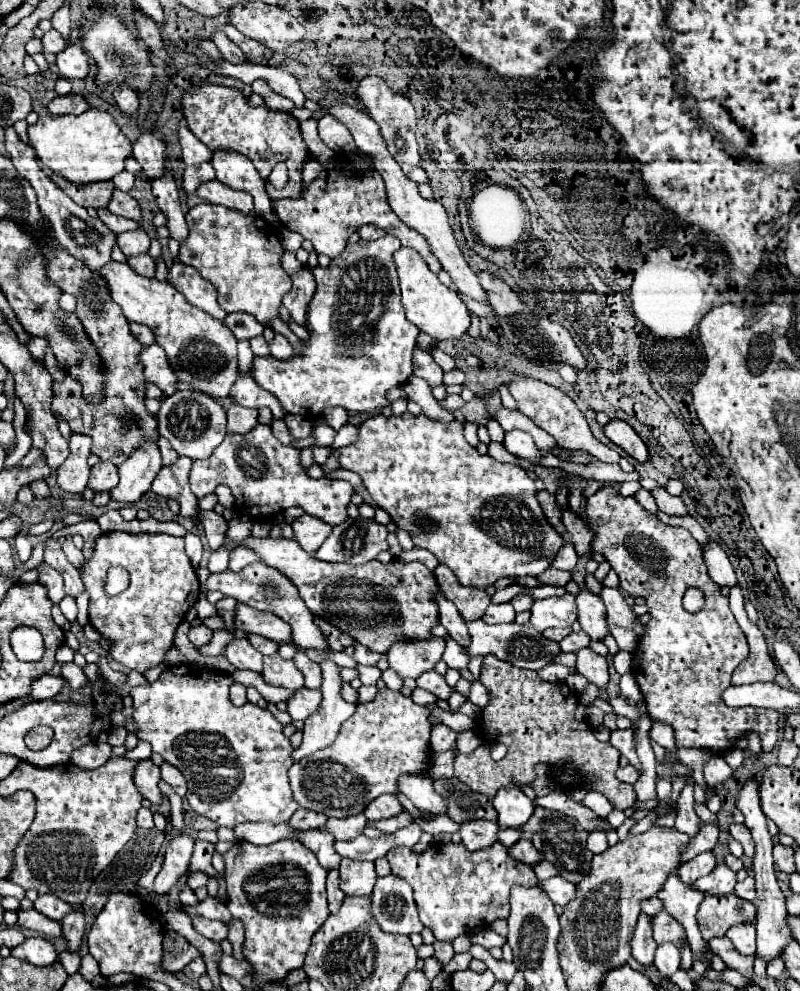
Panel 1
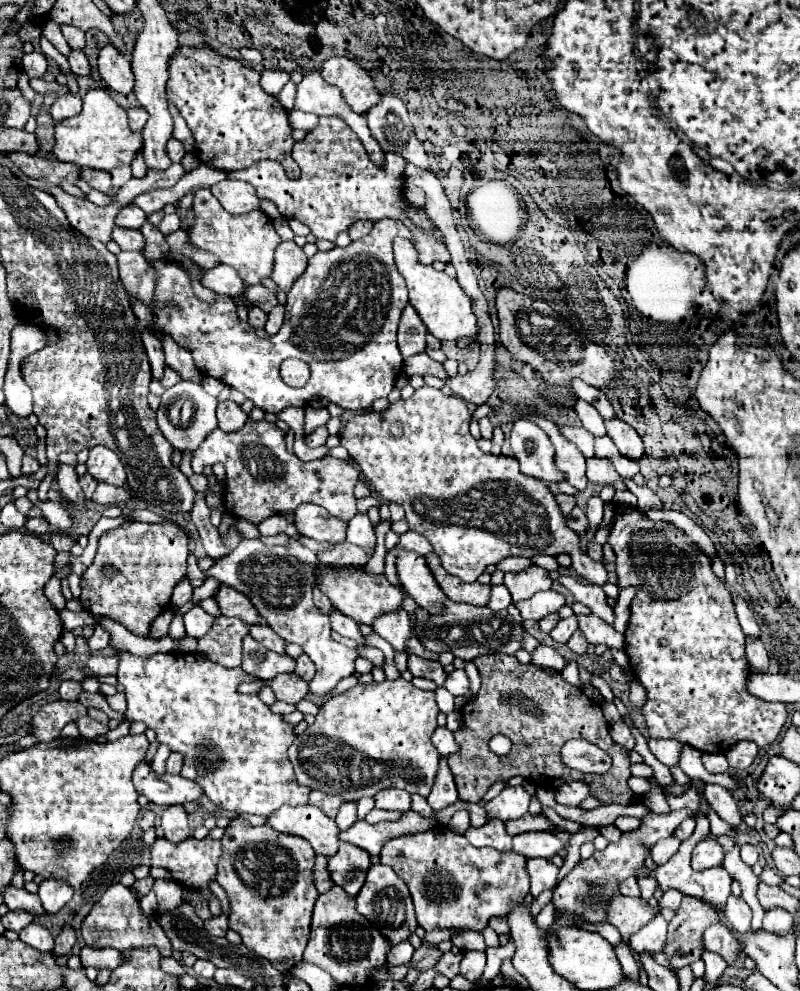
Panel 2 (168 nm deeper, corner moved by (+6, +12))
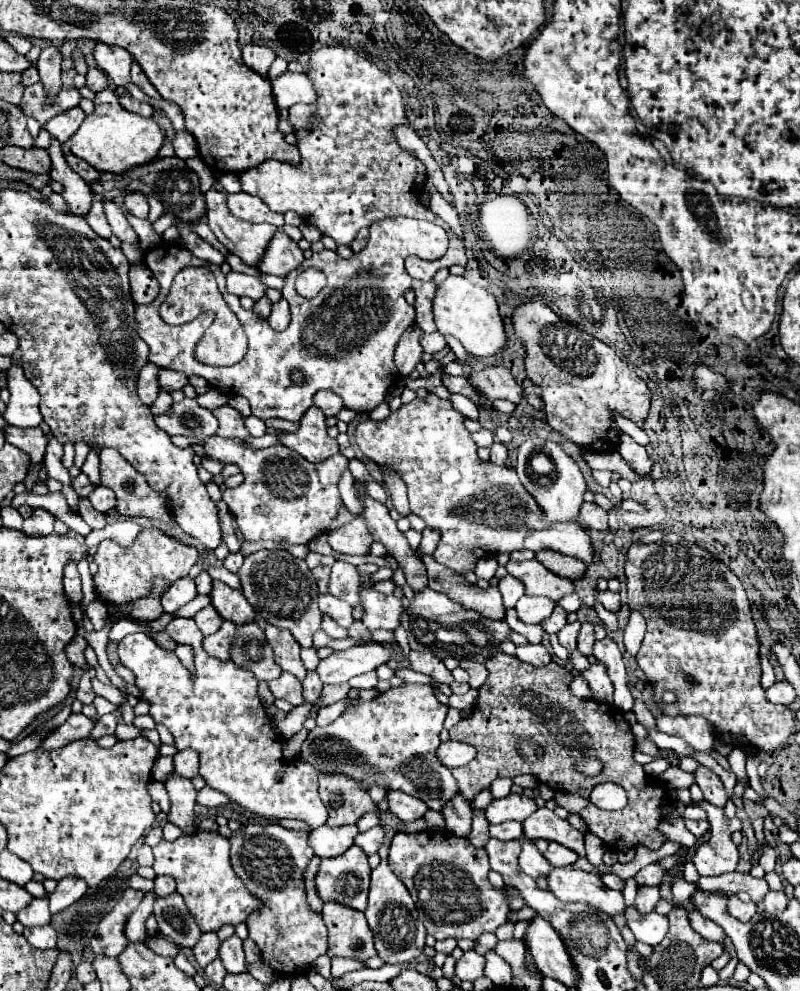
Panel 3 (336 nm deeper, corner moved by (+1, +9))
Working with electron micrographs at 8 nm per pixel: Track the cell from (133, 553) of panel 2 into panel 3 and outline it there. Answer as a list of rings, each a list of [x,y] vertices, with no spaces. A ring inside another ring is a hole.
[[[157,527],[143,529],[135,537],[131,547],[123,547],[113,539],[105,539],[99,543],[97,553],[93,555],[93,561],[99,565],[97,573],[93,575],[95,593],[99,595],[97,599],[101,599],[105,605],[115,605],[115,607],[131,605],[153,591],[155,577],[163,577],[169,583],[187,577],[189,569],[197,563],[197,557],[199,553],[193,545],[187,545],[171,535],[165,535]]]

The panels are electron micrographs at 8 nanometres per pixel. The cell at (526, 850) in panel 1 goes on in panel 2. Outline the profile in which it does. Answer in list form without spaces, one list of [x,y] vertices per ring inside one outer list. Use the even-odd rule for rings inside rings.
[[[524,832],[514,836],[514,852],[532,858],[552,858],[564,850],[564,842],[552,832]]]

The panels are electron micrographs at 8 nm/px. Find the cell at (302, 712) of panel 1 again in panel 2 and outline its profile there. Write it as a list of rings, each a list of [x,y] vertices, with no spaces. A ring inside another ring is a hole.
[[[294,672],[280,674],[280,676],[272,678],[268,684],[274,690],[276,698],[282,702],[288,702],[288,704],[298,704],[308,692],[308,682],[302,680],[300,676],[296,676]]]

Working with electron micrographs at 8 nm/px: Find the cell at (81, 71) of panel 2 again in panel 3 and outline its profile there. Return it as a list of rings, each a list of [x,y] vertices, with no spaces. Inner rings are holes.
[[[89,67],[85,79],[87,79],[87,87],[89,87],[91,91],[95,91],[95,93],[101,91],[101,89],[107,89],[107,87],[109,87],[105,75],[103,75],[99,69],[95,69],[95,67]]]

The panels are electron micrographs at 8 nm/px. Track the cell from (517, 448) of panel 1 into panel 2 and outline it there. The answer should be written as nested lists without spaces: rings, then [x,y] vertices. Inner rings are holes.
[[[518,420],[510,432],[514,458],[520,462],[520,472],[542,482],[564,482],[566,474],[556,466],[556,450],[546,432],[530,420]]]

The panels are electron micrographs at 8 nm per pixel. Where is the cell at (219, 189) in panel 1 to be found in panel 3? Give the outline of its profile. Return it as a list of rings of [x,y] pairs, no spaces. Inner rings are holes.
[[[245,191],[239,193],[229,193],[227,195],[227,207],[233,215],[237,215],[243,221],[251,221],[251,223],[271,223],[275,227],[283,225],[283,215],[271,211],[261,199],[257,199],[257,195],[249,195]]]

